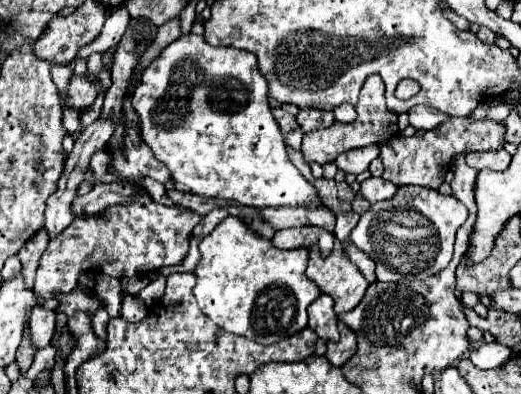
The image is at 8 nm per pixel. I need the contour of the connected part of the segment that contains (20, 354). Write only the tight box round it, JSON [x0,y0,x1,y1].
[16,336,36,376]

